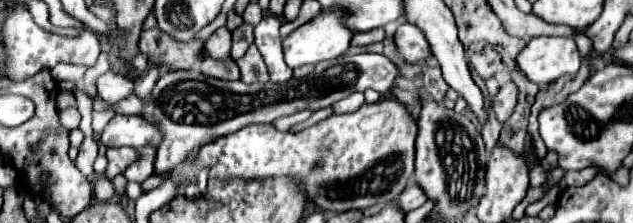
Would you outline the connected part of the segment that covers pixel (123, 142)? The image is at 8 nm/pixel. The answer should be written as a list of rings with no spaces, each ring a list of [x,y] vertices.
[[[116,114],[104,128],[102,144],[106,148],[122,148],[122,146],[142,146],[152,142],[154,148],[162,142],[162,134],[158,128],[148,124],[142,116],[122,116]]]

